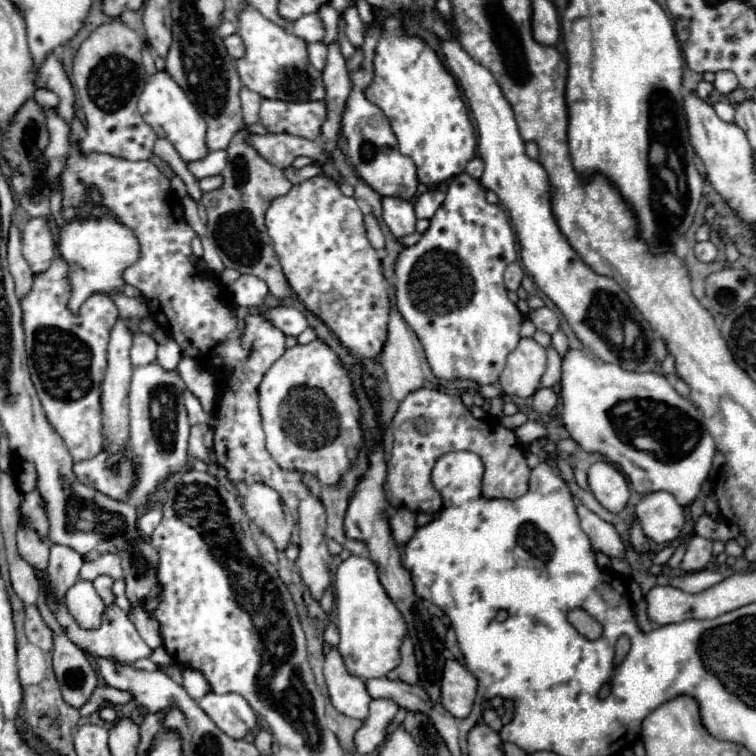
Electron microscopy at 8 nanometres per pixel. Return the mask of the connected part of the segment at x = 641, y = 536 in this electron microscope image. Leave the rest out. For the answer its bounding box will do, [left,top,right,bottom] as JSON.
[631,519,649,551]

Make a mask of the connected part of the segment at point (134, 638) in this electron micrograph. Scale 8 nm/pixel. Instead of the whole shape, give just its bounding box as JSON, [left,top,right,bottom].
[35,569,151,665]

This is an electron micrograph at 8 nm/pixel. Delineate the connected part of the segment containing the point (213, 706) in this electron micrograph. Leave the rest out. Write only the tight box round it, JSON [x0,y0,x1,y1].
[199,691,257,739]

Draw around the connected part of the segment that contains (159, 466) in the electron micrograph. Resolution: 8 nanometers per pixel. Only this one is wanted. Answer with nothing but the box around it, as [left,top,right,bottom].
[129,361,207,507]

